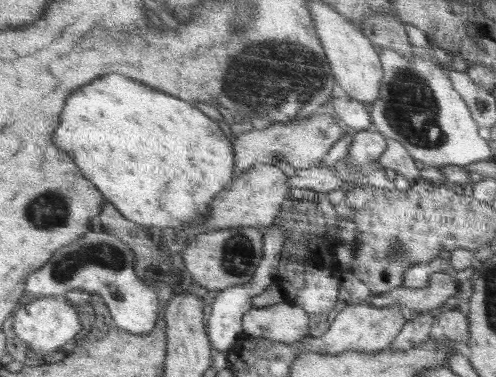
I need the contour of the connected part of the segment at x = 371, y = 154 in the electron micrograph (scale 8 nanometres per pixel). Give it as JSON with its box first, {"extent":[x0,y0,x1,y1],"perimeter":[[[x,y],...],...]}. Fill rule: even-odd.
{"extent":[347,129,386,169],"perimeter":[[[366,129],[360,132],[354,131],[352,143],[347,149],[349,165],[359,169],[363,163],[371,163],[379,158],[386,149],[386,137],[376,129]]]}

